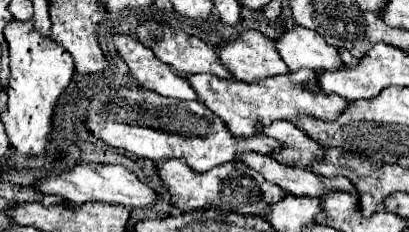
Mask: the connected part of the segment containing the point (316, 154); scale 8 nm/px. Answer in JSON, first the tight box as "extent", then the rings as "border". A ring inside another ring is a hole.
{"extent":[262,120,324,168],"border":[[[276,120],[262,128],[262,134],[282,142],[282,147],[274,150],[271,156],[284,165],[306,168],[308,164],[324,158],[324,146],[312,142],[312,138],[308,138],[308,134],[304,134],[304,130],[294,122]]]}

